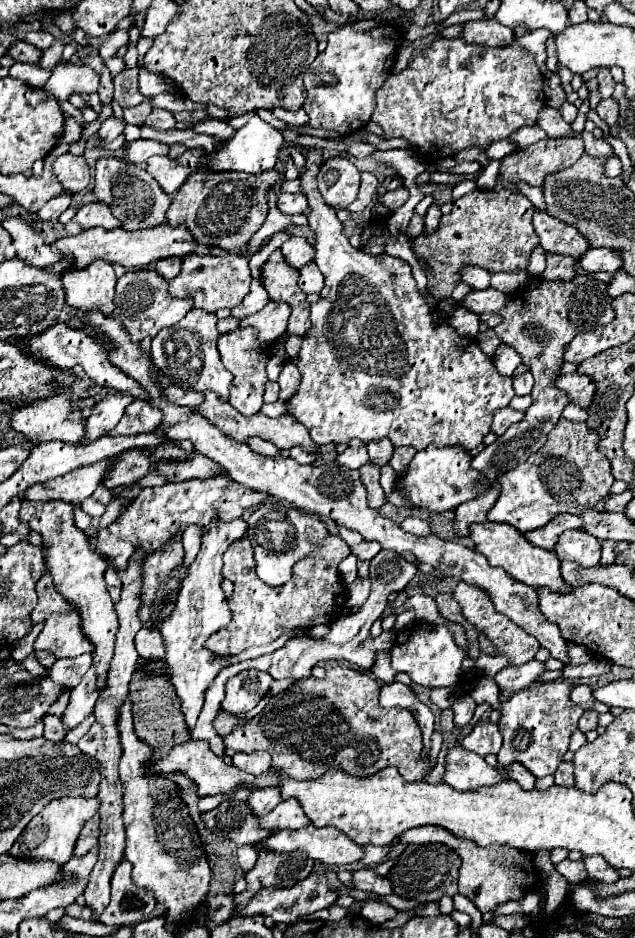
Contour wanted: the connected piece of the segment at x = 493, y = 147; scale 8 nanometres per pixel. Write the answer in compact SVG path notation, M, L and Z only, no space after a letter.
M507 139L493 142L489 146L489 154L498 154L498 160L501 160L504 156L511 154L512 151L515 152L519 148L514 146L514 144L510 144Z

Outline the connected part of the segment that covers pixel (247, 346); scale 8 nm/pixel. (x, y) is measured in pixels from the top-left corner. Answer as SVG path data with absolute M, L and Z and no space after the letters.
M236 328L232 332L220 334L218 336L218 352L220 352L220 360L224 364L226 370L232 372L234 380L232 380L232 388L230 388L230 404L244 416L252 416L260 410L262 406L262 394L264 394L264 382L266 378L266 362L270 358L272 346L270 344L260 344L256 330L254 328Z

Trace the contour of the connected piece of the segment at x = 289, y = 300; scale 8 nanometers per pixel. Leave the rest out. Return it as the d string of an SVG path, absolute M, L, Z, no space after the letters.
M274 250L262 266L262 284L270 300L286 302L292 308L288 320L288 334L304 336L310 328L310 304L306 294L298 288L298 270L292 268L280 250Z

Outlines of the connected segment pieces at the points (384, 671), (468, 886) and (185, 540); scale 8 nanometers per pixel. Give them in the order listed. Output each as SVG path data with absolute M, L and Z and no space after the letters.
M378 650L374 654L374 664L370 672L378 682L384 682L384 684L394 682L394 670L390 666L390 650Z
M436 826L410 828L408 832L400 834L400 842L406 842L406 844L444 842L452 850L456 850L458 856L462 858L462 866L458 870L458 892L470 898L480 912L492 912L496 904L506 902L506 900L522 900L528 892L544 886L544 882L540 880L540 872L534 866L534 856L530 852L520 852L516 848L504 848L500 844L482 848L472 840L452 836L452 832L448 832L446 828L436 828Z
M188 526L184 530L184 536L182 536L182 544L184 544L184 562L190 566L190 562L196 558L198 554L198 548L200 548L200 538L194 536L194 534L200 534L198 526Z

